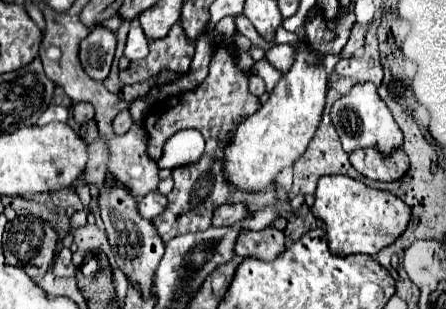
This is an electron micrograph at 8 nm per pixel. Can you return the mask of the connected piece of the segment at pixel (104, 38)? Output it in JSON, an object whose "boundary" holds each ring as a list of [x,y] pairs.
{"boundary":[[[93,27],[93,31],[81,41],[79,61],[83,71],[97,81],[105,81],[115,55],[115,35],[105,27]]]}

